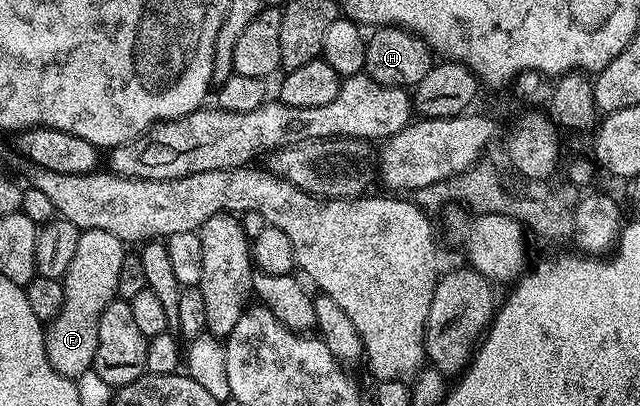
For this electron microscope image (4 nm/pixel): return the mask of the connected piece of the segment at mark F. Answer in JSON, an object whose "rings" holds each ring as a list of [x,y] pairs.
{"rings":[[[90,229],[80,232],[78,249],[70,261],[70,269],[66,269],[64,278],[64,300],[62,313],[50,324],[47,324],[44,344],[46,357],[50,357],[50,365],[58,369],[66,378],[79,380],[79,375],[89,374],[92,371],[94,353],[98,353],[98,321],[113,299],[117,298],[118,273],[122,273],[122,261],[126,254],[126,244],[123,239],[114,237],[114,233],[106,233],[106,229]]]}

